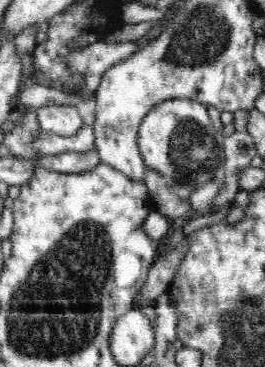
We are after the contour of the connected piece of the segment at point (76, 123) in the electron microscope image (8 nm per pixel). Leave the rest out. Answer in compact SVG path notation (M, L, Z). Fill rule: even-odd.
M48 105L35 109L42 132L59 136L76 135L84 123L73 105Z

